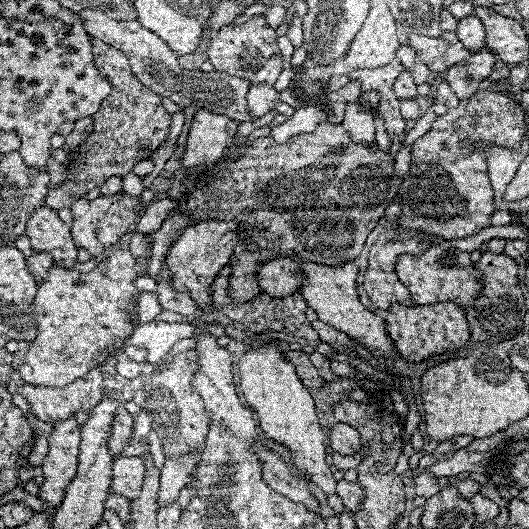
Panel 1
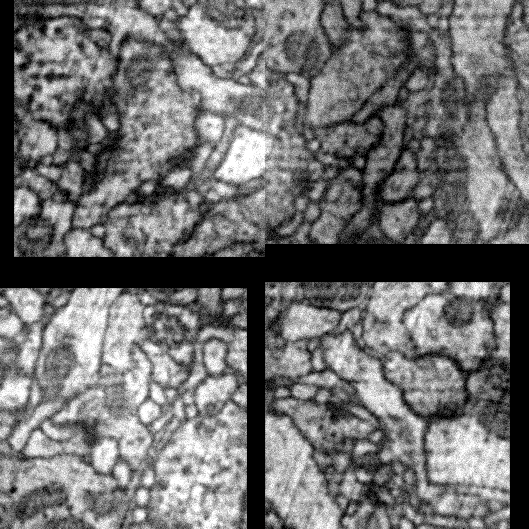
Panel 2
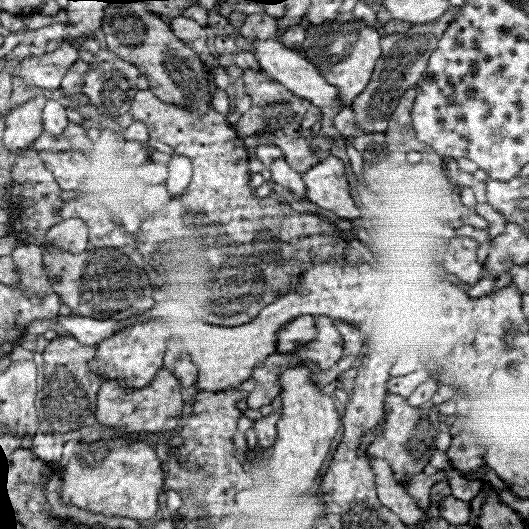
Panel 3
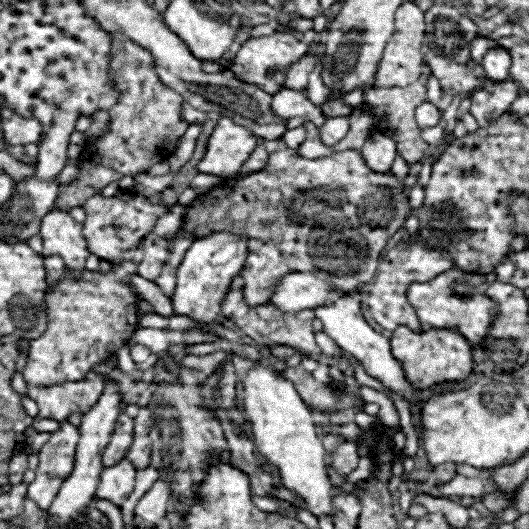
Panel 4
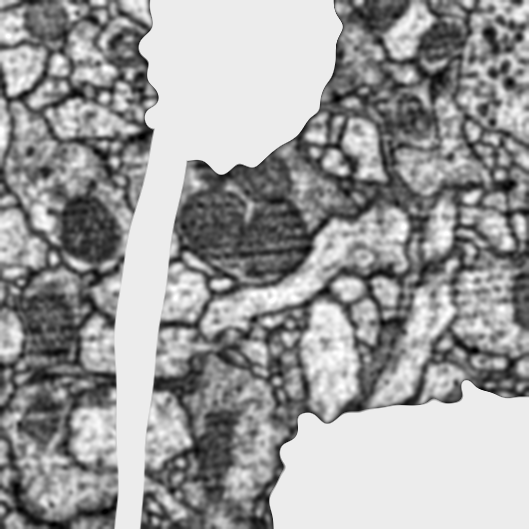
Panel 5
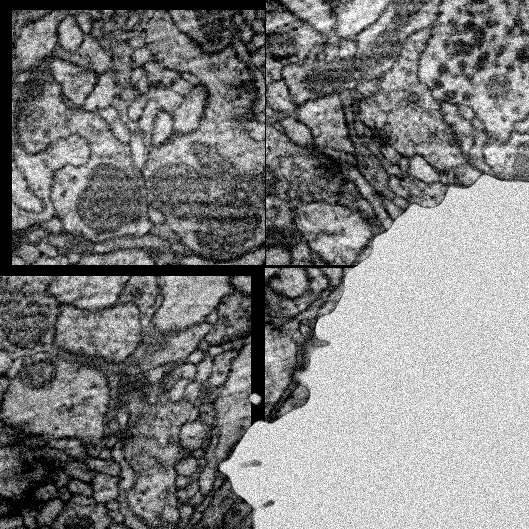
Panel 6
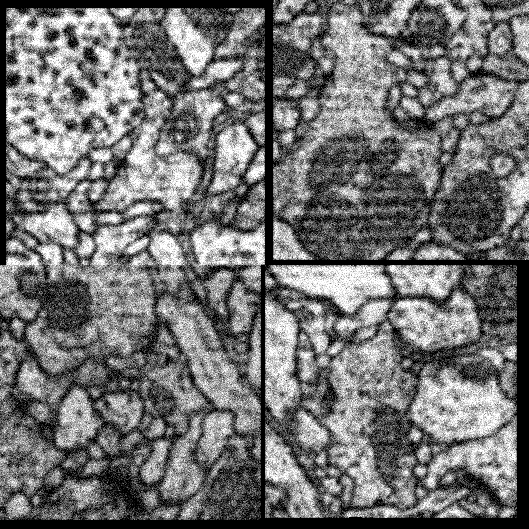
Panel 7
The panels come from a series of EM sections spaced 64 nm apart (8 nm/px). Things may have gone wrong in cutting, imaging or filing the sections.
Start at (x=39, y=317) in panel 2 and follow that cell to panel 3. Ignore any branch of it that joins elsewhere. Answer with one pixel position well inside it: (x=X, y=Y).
(x=260, y=26)

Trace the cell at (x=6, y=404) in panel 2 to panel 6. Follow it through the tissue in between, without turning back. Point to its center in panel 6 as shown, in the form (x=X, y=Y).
(x=278, y=96)

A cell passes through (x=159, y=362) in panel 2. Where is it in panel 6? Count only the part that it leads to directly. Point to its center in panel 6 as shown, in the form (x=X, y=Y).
(x=90, y=56)

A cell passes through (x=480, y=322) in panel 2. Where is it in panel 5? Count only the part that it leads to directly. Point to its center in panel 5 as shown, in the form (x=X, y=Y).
(x=178, y=295)

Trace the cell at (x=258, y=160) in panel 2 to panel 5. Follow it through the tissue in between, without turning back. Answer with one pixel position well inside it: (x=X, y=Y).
(x=361, y=140)

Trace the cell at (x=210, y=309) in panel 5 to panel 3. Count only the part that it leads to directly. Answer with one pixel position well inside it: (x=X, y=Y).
(x=226, y=356)

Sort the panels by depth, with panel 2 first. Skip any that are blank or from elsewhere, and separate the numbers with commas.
2, 4, 1, 6, 3, 7, 5

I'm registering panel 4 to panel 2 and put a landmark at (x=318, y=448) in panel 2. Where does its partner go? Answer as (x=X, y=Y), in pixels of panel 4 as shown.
(x=320, y=422)

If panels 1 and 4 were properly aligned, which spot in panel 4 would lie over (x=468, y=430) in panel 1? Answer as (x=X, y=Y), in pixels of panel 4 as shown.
(x=464, y=456)

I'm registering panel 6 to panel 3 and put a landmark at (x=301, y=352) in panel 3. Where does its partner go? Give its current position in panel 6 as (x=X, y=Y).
(x=270, y=283)

